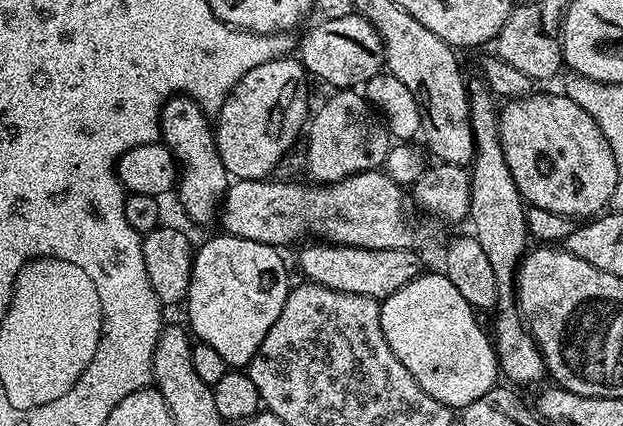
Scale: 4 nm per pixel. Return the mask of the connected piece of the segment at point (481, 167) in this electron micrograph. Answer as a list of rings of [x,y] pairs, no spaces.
[[[477,79],[477,81],[470,80],[467,88],[469,91],[471,129],[475,146],[469,179],[471,183],[471,203],[469,204],[468,220],[473,221],[472,236],[476,237],[479,247],[483,247],[483,251],[487,251],[487,260],[491,263],[491,271],[495,271],[495,283],[497,284],[497,308],[495,310],[495,316],[497,316],[497,337],[495,333],[497,364],[506,382],[517,387],[533,385],[541,376],[543,378],[546,376],[545,356],[541,354],[541,348],[537,345],[536,339],[529,334],[529,327],[525,324],[525,318],[521,316],[515,292],[517,270],[522,257],[525,256],[531,245],[527,219],[525,218],[527,202],[522,197],[519,187],[511,175],[511,167],[507,167],[505,151],[501,146],[501,118],[499,116],[498,98],[494,96],[489,86],[481,79]]]

